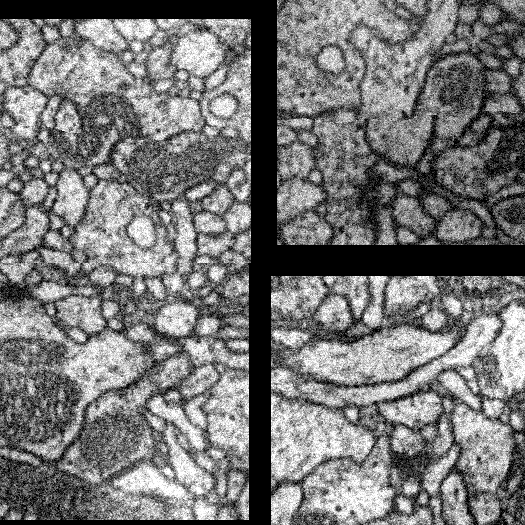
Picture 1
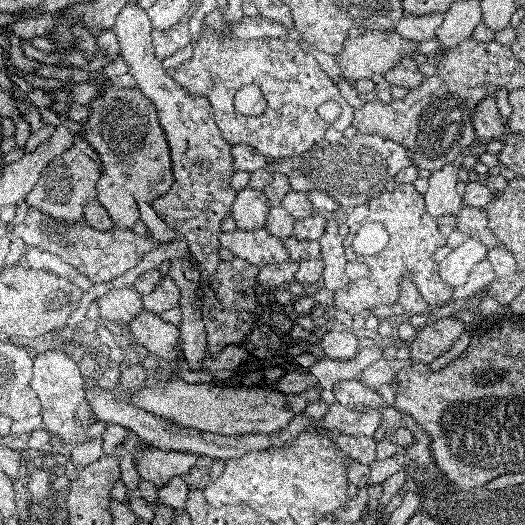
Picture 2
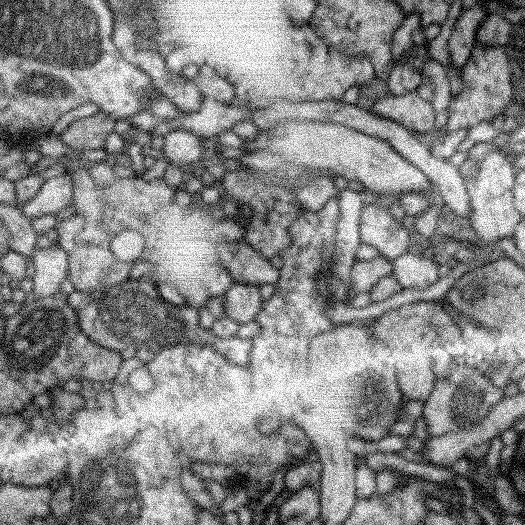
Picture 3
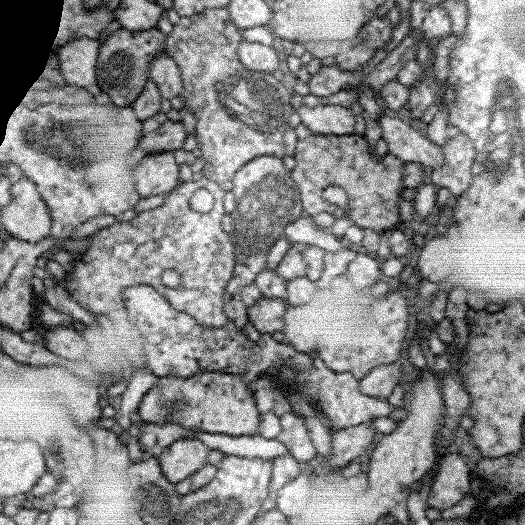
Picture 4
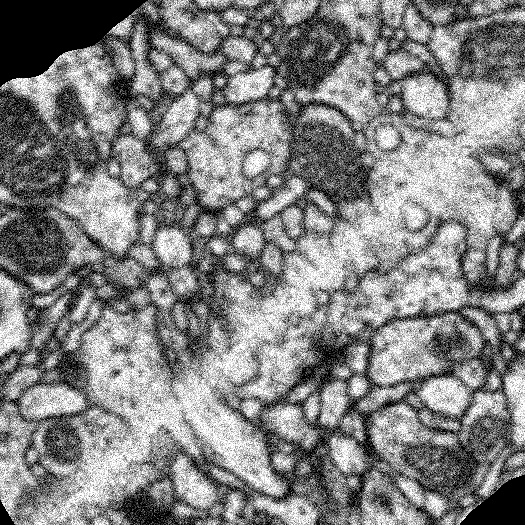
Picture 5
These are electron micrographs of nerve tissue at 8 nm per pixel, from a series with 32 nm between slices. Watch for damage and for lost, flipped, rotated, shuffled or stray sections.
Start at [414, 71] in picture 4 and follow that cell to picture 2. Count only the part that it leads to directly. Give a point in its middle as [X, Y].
[504, 264]

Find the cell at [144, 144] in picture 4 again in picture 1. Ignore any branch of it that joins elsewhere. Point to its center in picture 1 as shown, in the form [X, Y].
[157, 66]

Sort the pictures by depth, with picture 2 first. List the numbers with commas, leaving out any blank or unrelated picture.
2, 3, 1, 5, 4

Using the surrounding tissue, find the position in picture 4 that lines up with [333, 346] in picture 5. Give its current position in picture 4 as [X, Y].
[283, 383]

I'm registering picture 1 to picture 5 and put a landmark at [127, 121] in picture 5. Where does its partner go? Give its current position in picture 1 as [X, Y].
[43, 302]

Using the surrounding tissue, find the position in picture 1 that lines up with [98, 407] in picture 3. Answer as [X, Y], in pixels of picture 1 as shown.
[187, 75]

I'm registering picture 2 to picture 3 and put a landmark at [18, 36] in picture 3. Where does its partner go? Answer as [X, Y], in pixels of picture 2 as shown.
[524, 419]

